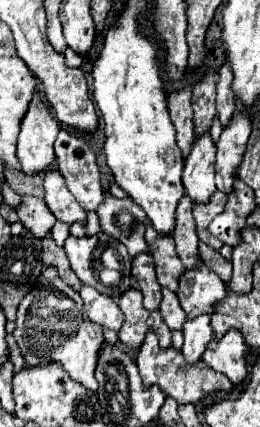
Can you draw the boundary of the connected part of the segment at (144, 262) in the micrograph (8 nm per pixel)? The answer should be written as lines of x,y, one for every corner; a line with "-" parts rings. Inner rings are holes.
142,253
140,257
134,259
134,263
132,263
132,277
136,281
136,287
144,295
144,307
148,311
156,311
160,307
160,301
162,301
162,287
156,281
152,255

